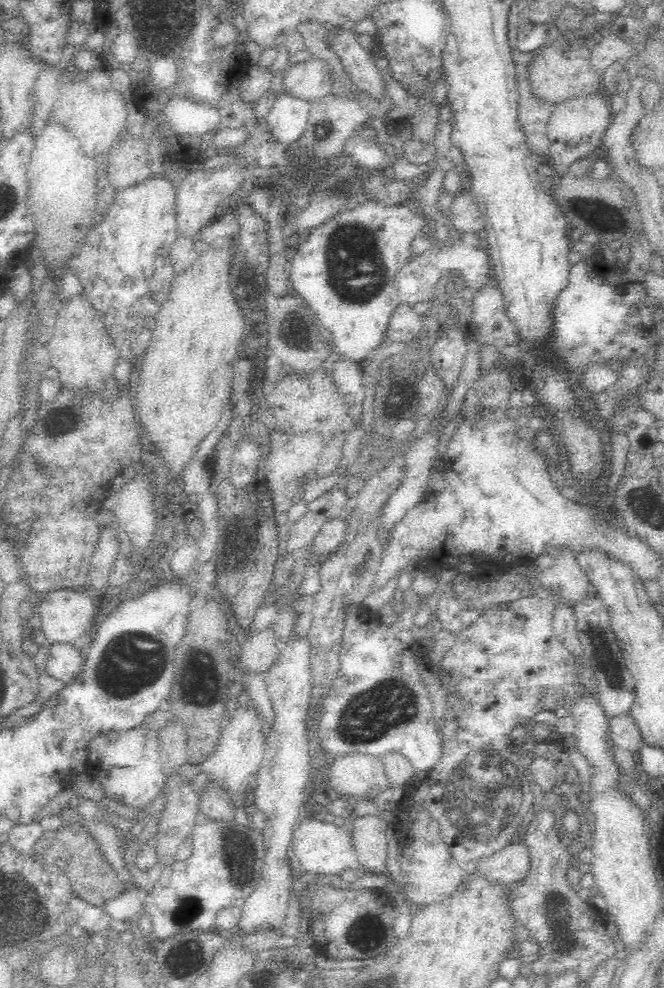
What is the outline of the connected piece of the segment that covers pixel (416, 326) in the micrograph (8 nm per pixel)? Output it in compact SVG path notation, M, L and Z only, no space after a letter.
M400 303L390 317L388 330L384 344L389 347L391 342L406 342L418 336L418 332L422 330L422 316L420 306L408 303Z

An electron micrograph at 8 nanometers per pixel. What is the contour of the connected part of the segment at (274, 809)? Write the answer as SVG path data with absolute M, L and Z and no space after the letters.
M294 628L279 645L279 652L263 675L266 692L274 710L274 721L268 736L263 739L262 762L256 775L255 789L249 799L251 810L261 811L265 817L262 830L264 854L260 874L254 890L246 898L237 929L260 932L263 929L280 929L288 913L291 876L288 854L291 853L293 832L308 812L304 786L309 780L310 746L308 745L308 718L311 708L311 644L307 634L300 636Z

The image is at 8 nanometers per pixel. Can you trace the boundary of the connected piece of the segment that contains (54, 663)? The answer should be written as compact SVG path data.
M53 643L49 646L46 646L43 650L43 661L45 663L41 664L45 671L53 676L56 680L60 680L61 682L70 682L74 676L78 676L80 674L83 664L85 663L85 653L80 652L75 647L76 643Z

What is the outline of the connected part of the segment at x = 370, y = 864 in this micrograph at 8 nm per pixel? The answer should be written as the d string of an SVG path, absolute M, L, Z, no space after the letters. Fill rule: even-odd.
M365 815L349 816L355 849L359 854L361 873L388 875L386 856L388 840L386 839L387 820L383 816Z

